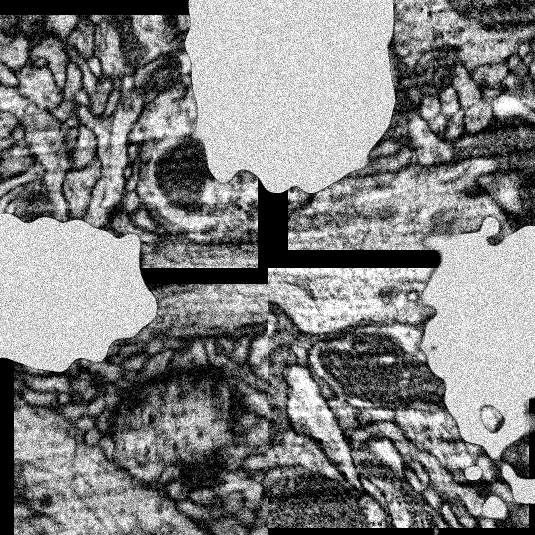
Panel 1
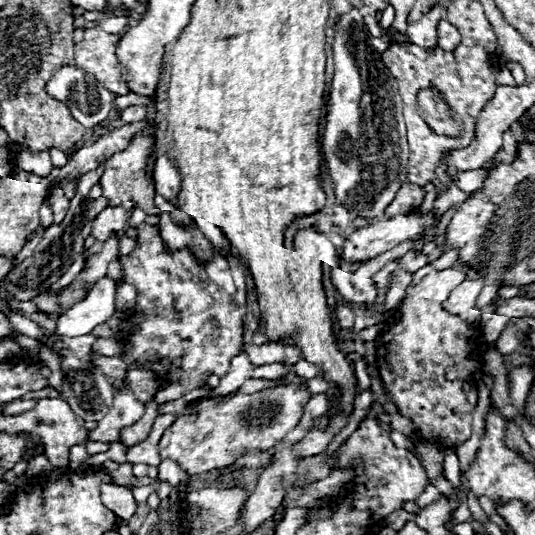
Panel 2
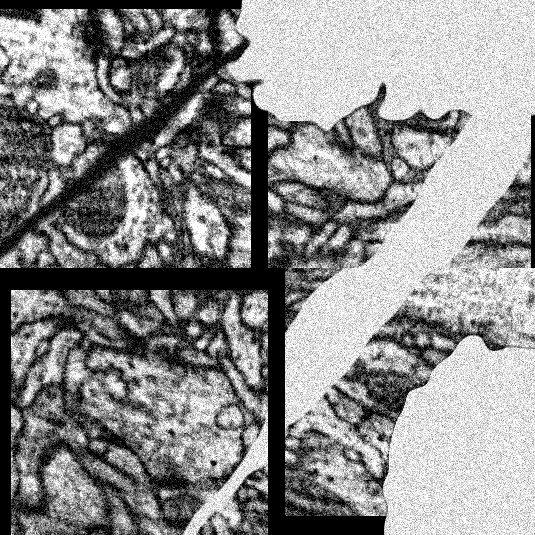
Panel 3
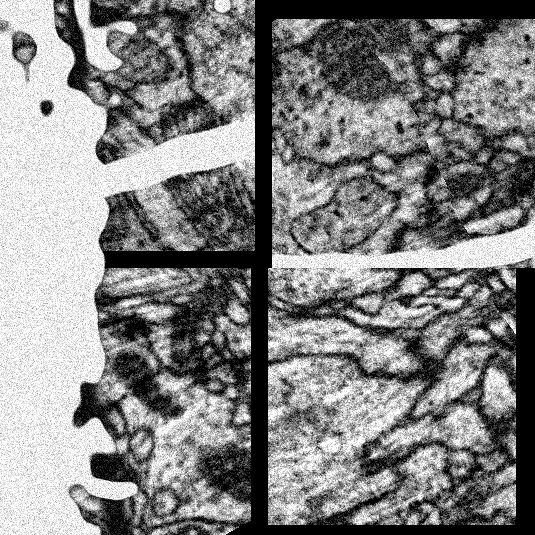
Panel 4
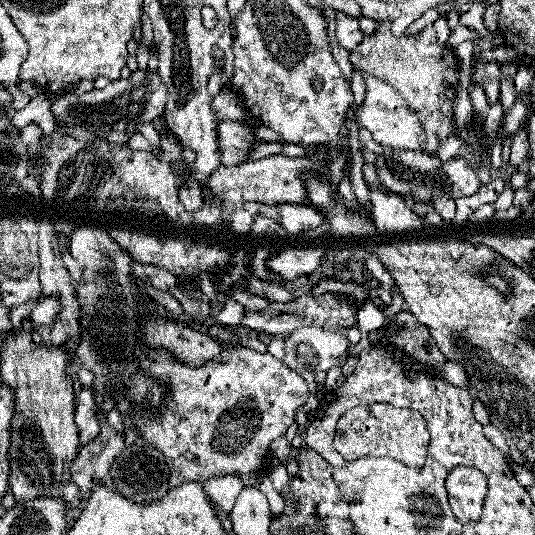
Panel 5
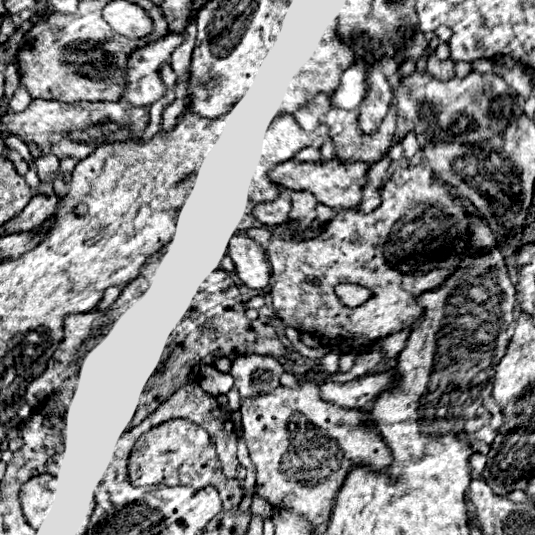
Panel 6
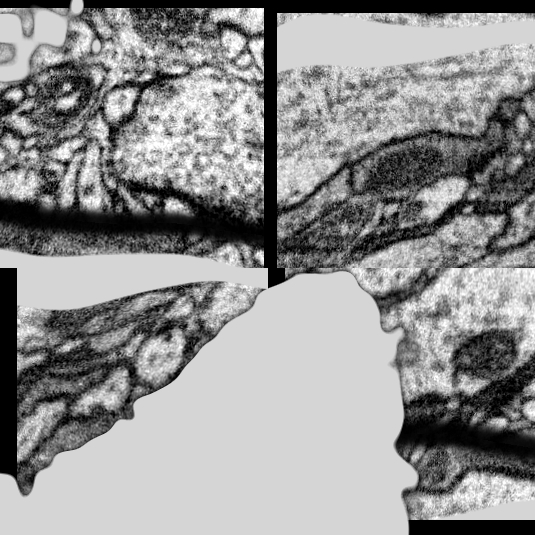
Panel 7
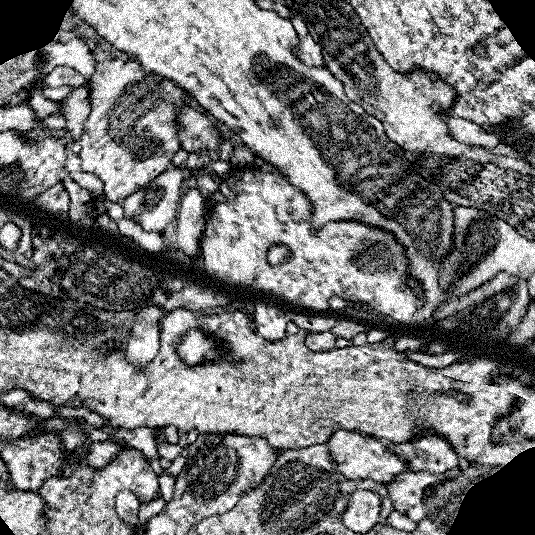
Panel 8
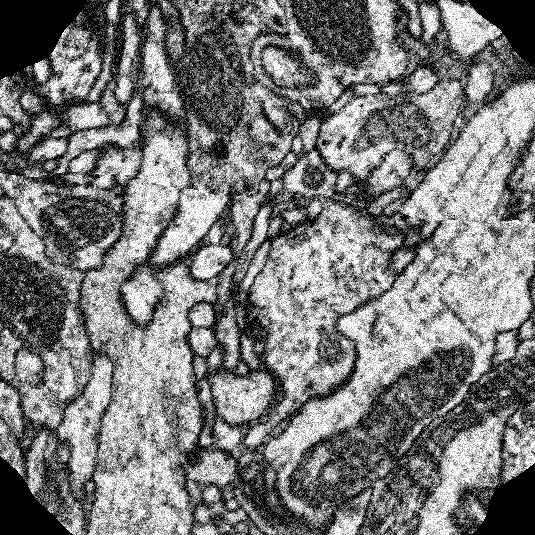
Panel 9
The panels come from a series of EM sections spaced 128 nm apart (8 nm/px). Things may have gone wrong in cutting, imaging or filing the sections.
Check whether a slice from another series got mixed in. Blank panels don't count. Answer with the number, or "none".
7

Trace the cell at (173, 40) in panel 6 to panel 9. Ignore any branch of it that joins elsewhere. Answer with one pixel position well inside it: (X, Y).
(79, 430)

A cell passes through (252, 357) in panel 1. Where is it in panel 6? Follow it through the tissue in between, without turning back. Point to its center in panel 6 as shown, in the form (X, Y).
(251, 269)

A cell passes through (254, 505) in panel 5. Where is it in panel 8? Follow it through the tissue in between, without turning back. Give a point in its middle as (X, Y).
(52, 54)

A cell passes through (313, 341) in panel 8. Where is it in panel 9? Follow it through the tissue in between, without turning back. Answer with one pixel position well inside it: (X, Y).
(201, 314)

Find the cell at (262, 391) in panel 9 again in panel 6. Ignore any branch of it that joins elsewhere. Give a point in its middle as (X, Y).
(338, 185)

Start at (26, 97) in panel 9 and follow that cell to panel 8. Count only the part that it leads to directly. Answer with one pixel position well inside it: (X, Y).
(100, 454)

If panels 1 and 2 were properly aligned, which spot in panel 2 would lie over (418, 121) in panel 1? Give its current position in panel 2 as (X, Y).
(135, 125)

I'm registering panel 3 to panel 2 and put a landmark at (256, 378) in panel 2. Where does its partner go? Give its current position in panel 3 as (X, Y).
(126, 190)

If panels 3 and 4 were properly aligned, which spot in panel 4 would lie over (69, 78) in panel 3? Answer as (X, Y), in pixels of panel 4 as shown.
(246, 321)

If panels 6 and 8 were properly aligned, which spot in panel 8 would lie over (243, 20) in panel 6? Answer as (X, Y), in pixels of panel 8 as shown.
(433, 443)

